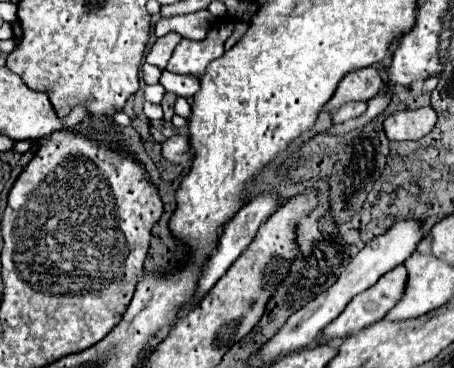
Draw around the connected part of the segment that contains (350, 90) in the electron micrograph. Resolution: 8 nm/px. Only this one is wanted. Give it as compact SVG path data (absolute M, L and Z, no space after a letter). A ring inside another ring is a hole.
M376 66L370 68L362 68L356 72L350 72L342 78L342 82L338 84L334 98L330 98L326 102L326 112L336 112L340 106L348 104L348 102L368 102L370 98L374 98L380 90L382 90L384 82L380 78L380 74L376 72Z

